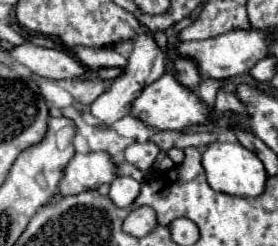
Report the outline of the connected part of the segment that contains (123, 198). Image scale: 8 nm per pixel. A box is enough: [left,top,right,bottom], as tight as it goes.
[109,175,141,207]

